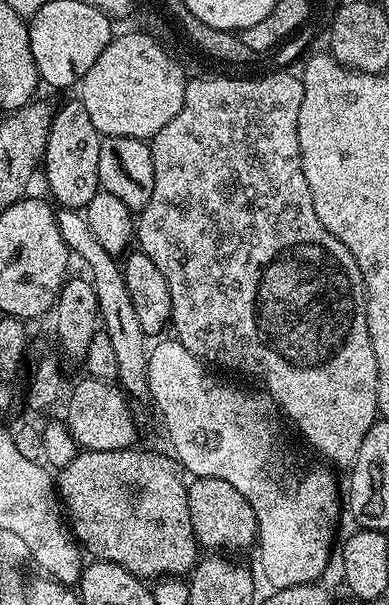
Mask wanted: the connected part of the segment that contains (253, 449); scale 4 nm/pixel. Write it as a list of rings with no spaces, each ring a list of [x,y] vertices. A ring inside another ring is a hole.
[[[168,337],[168,340],[166,340],[165,343],[160,343],[156,348],[151,348],[151,350],[148,351],[148,393],[151,402],[156,402],[156,407],[158,410],[160,410],[161,417],[164,418],[164,431],[166,434],[168,434],[169,445],[172,446],[172,448],[170,448],[171,454],[175,456],[181,468],[183,468],[183,470],[187,472],[189,476],[195,477],[197,479],[201,479],[202,477],[218,477],[222,481],[230,481],[230,485],[234,485],[234,489],[238,489],[238,493],[242,493],[242,497],[246,497],[246,501],[250,501],[250,509],[254,509],[254,517],[256,518],[256,543],[258,544],[258,548],[260,547],[260,571],[262,574],[264,574],[265,581],[269,583],[269,588],[279,589],[282,587],[297,587],[298,585],[306,585],[307,583],[317,582],[317,580],[321,578],[320,574],[322,574],[323,571],[327,569],[328,562],[330,562],[331,559],[333,562],[334,547],[332,551],[332,538],[334,538],[336,535],[336,518],[338,518],[340,515],[340,505],[342,509],[340,491],[338,488],[336,488],[335,477],[332,476],[332,474],[334,474],[333,468],[328,465],[320,465],[324,467],[304,467],[301,469],[301,471],[296,471],[295,465],[292,464],[290,460],[284,459],[284,447],[282,444],[280,444],[280,423],[282,424],[282,415],[276,406],[276,402],[273,401],[272,396],[260,389],[257,389],[257,391],[243,391],[243,389],[240,387],[231,387],[230,384],[223,383],[223,381],[220,380],[218,376],[211,375],[211,373],[216,374],[209,370],[209,368],[205,366],[203,362],[201,362],[201,360],[196,359],[194,357],[194,353],[190,353],[190,349],[183,347],[183,345],[175,337]]]

